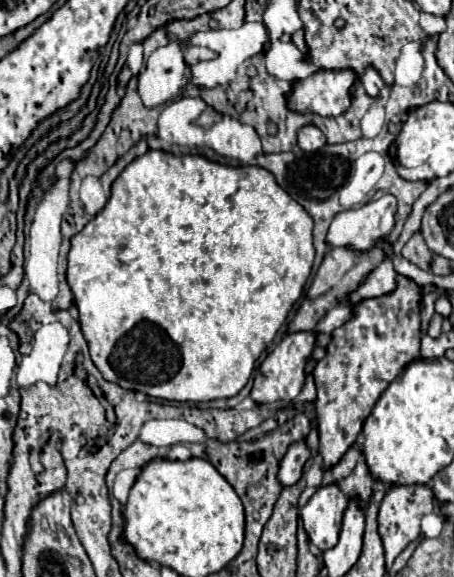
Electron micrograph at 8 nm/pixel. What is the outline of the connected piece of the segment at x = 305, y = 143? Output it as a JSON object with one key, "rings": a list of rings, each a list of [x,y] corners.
{"rings":[[[305,125],[303,129],[299,129],[299,147],[307,153],[317,151],[319,147],[323,147],[327,141],[323,137],[323,133],[315,127],[315,125]]]}

